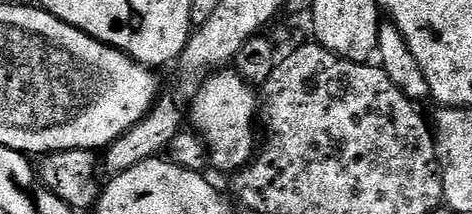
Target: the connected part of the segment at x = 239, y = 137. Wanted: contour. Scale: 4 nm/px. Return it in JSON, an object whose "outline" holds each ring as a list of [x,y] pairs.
{"outline":[[[226,67],[221,71],[215,71],[205,78],[197,86],[192,100],[188,105],[188,121],[196,130],[202,142],[206,144],[208,161],[211,166],[215,165],[222,173],[233,175],[242,169],[249,161],[256,156],[256,141],[254,145],[254,120],[257,122],[260,117],[260,97],[256,92],[255,86],[247,82],[233,68]]]}

